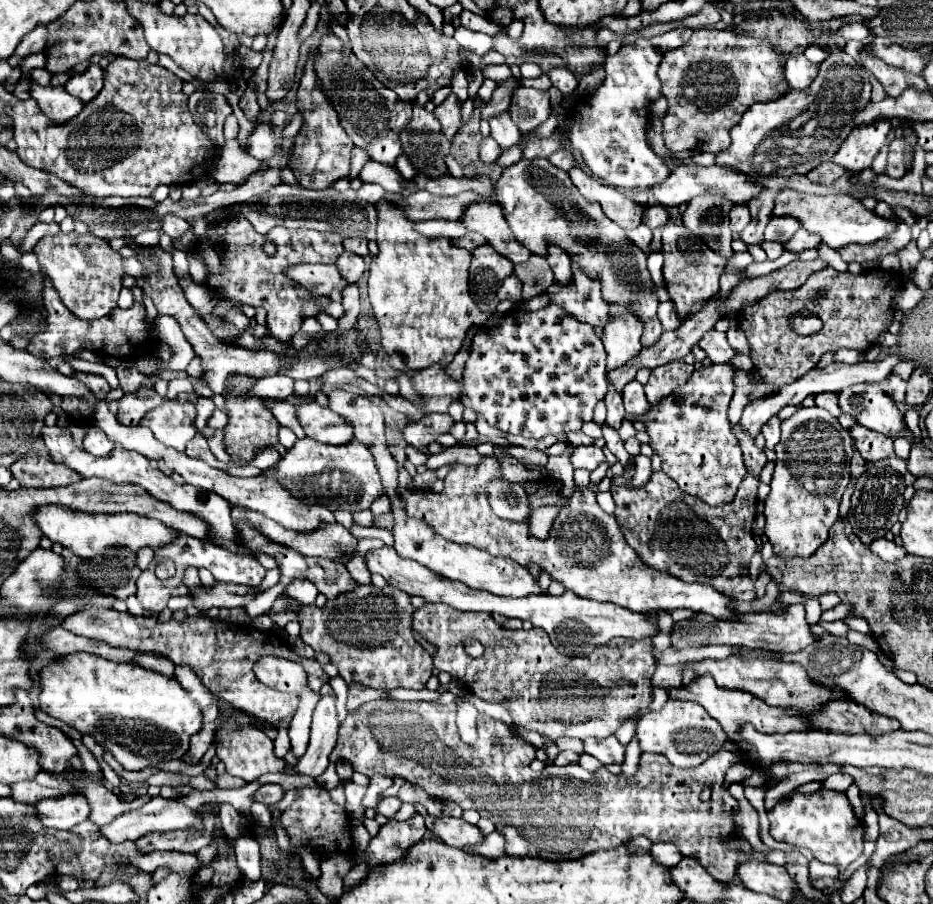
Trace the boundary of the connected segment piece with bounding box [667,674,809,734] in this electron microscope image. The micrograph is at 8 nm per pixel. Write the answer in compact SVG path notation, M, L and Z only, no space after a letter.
M703 674L699 678L695 678L688 686L667 689L669 698L679 699L683 701L699 702L701 706L705 706L705 710L709 712L711 718L715 718L725 730L729 730L729 734L733 734L733 730L737 730L737 726L741 726L741 722L749 722L753 724L757 730L773 734L773 732L791 732L791 730L805 730L809 728L809 724L799 718L799 716L787 716L781 708L773 708L767 706L765 702L761 702L761 698L743 692L743 690L729 690L729 688L719 688L715 684L715 680L709 674Z

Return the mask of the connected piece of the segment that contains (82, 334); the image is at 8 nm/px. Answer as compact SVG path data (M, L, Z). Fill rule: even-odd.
M45 278L45 284L43 284L43 302L45 302L47 312L47 327L43 334L37 334L29 342L27 350L45 360L59 356L59 354L73 354L79 350L93 350L93 352L103 352L103 354L113 354L117 358L123 358L123 356L131 356L135 352L135 346L143 344L149 336L149 332L145 328L145 308L139 302L135 302L127 310L115 308L105 318L99 318L99 320L79 320L77 316L69 314L69 310L63 306L63 302L49 278ZM53 308L59 308L61 312L53 310Z

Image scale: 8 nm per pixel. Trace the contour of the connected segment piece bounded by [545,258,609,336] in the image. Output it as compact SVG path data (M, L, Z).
M571 258L573 280L569 284L553 282L547 288L549 304L567 310L579 322L591 324L595 334L601 336L609 324L609 302L601 296L601 282L585 274L585 270Z

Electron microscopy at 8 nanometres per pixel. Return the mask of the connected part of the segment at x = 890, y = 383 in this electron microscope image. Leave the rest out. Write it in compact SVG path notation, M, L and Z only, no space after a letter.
M891 374L887 379L880 382L883 391L896 403L904 402L906 397L907 386L901 376Z

